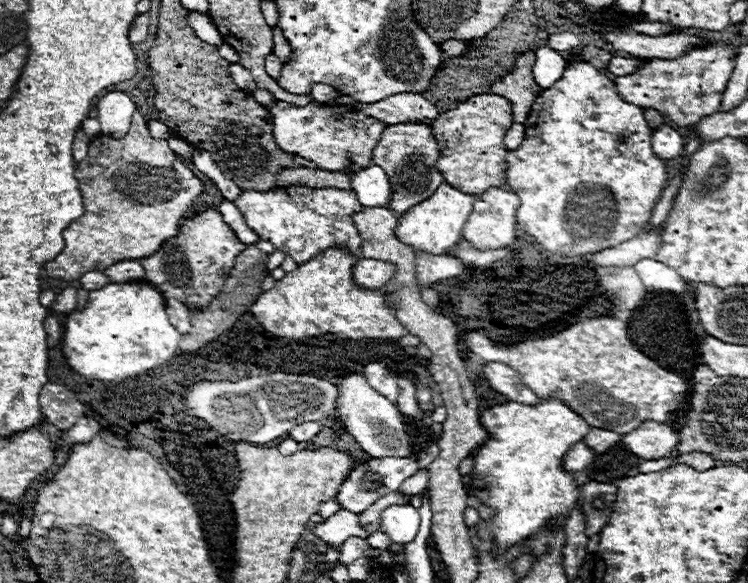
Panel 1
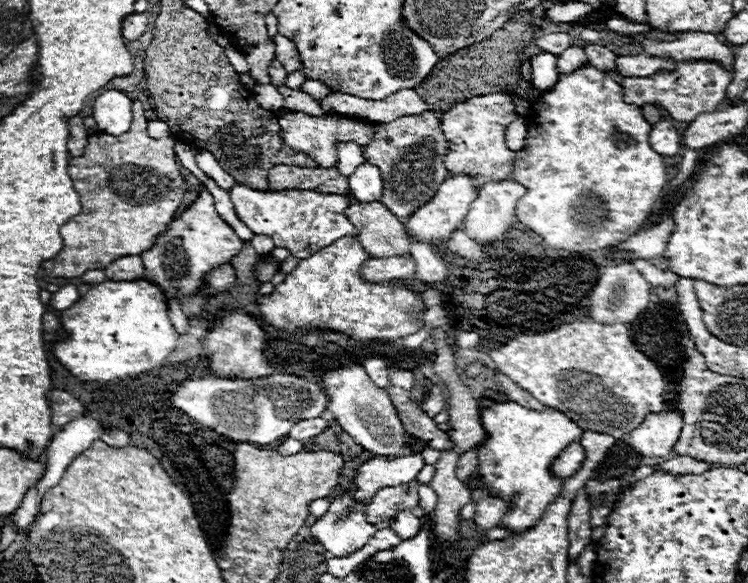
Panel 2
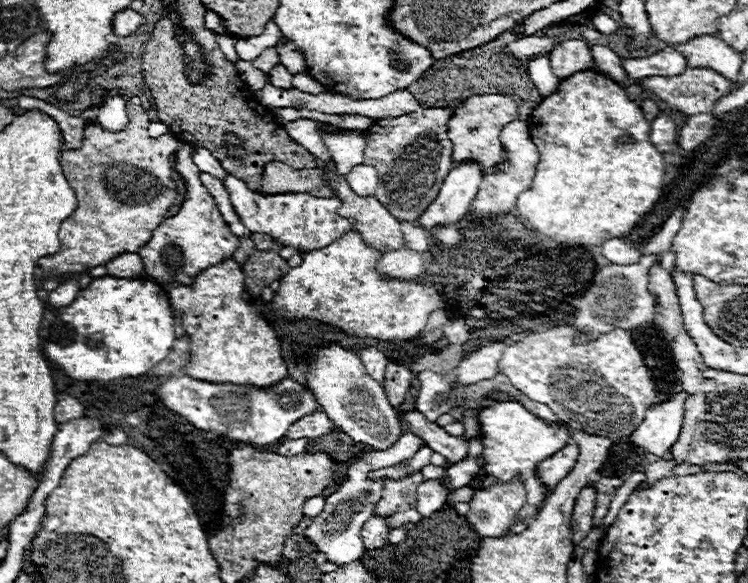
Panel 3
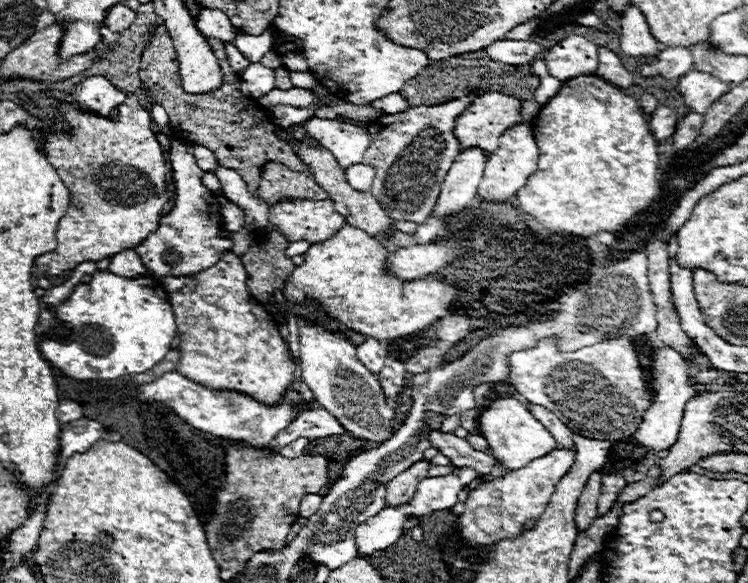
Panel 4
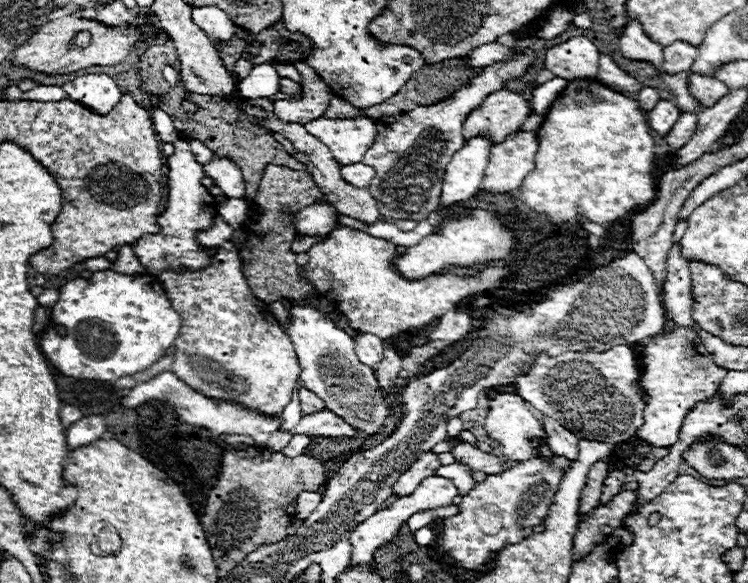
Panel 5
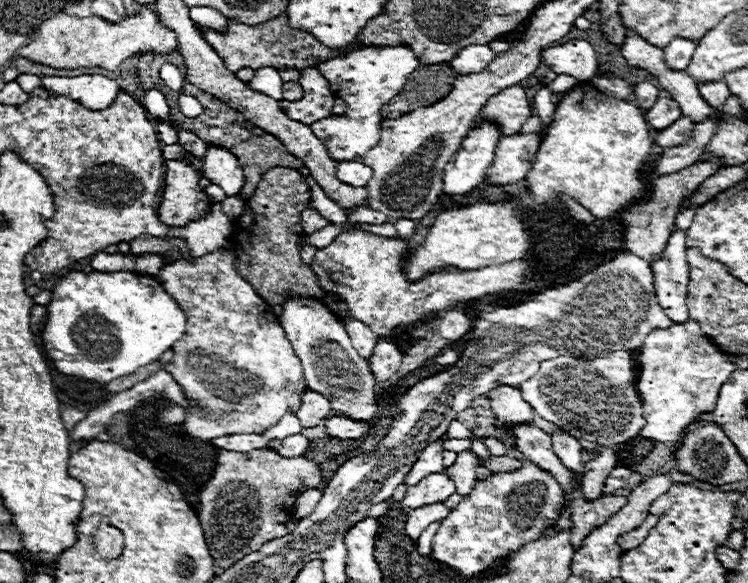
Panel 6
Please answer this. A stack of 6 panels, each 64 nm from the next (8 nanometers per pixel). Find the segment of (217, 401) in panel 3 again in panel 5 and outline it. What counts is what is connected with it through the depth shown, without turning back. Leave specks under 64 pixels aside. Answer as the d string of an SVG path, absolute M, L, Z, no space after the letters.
M160 372L158 378L152 378L148 382L142 382L140 386L134 386L122 400L120 400L120 406L124 408L136 408L140 406L142 402L148 402L148 400L164 400L168 404L172 404L178 412L178 416L192 424L192 426L206 426L208 430L214 430L214 434L250 434L258 446L264 446L268 436L278 430L278 424L280 424L280 418L272 420L272 418L262 418L260 414L252 412L252 410L244 410L244 408L238 408L234 404L228 404L228 402L212 402L210 398L190 390L186 384L182 384L182 380L178 380L172 372Z

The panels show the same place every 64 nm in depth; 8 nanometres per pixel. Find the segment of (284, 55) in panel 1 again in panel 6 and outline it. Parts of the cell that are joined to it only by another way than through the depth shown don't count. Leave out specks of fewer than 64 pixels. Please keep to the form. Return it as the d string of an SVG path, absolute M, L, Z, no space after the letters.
M306 68L300 74L302 76L298 82L302 82L306 94L298 102L282 102L282 110L288 110L290 118L298 118L306 124L314 124L316 120L332 116L336 98L330 90L328 80L316 68Z

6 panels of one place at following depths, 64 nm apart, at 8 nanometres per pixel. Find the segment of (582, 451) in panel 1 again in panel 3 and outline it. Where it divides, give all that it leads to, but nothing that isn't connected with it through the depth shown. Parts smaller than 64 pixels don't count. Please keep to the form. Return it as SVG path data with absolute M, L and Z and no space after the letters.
M568 444L562 450L558 450L556 454L552 454L550 458L546 458L544 462L540 462L536 468L540 482L552 492L556 488L556 484L574 468L578 454L580 454L578 446Z

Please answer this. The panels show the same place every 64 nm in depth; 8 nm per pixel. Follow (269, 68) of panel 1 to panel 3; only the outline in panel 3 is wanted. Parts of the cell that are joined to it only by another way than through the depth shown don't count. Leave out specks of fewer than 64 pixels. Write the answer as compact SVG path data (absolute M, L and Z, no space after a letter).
M274 66L274 70L270 70L270 84L276 88L292 88L292 74L282 66Z

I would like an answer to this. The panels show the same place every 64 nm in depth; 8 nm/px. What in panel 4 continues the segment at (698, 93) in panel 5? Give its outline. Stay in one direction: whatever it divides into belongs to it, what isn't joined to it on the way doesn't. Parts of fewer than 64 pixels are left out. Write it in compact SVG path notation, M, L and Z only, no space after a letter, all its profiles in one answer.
M690 70L686 76L678 78L676 90L682 96L682 102L692 112L702 112L702 110L708 110L712 102L716 102L722 94L730 92L730 86L714 78L712 74Z

